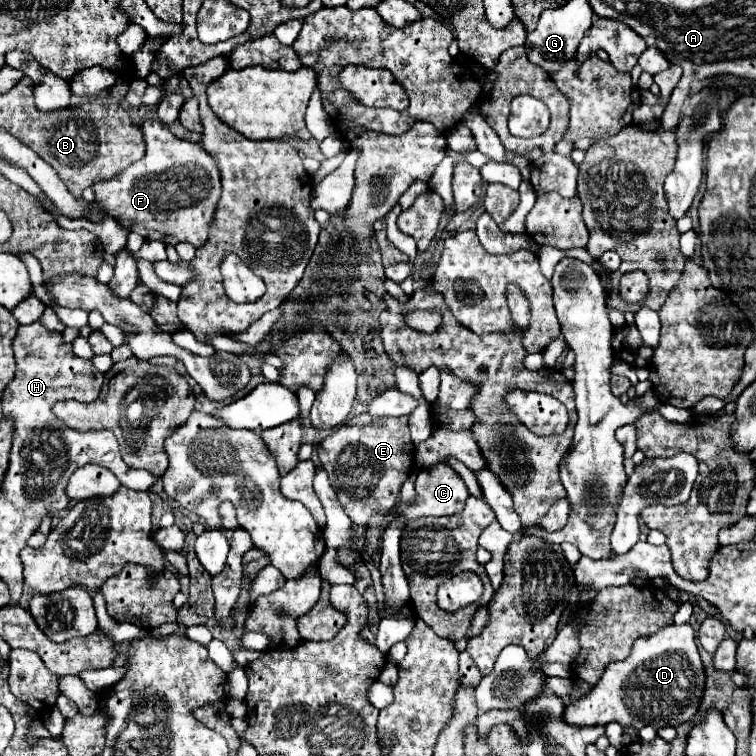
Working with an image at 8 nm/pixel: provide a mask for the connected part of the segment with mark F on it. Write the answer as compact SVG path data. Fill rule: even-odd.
M147 119L141 127L147 153L117 177L93 183L95 201L127 231L135 231L147 239L177 245L181 241L193 247L207 243L211 219L215 219L215 205L219 203L221 181L215 157L211 157L199 143L175 137L163 123Z

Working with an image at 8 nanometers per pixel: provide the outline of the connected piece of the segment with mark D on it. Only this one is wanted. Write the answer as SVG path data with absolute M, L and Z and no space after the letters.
M673 623L673 625L659 629L653 635L639 637L639 641L635 641L635 645L633 645L631 655L625 661L615 661L615 663L607 665L605 673L601 675L601 679L589 693L585 693L579 701L567 703L567 709L563 711L563 719L567 719L569 725L579 725L579 727L597 727L597 725L605 725L609 721L617 721L623 727L625 743L631 743L631 737L627 733L629 729L639 731L645 725L677 727L681 723L693 721L699 711L699 703L703 699L705 679L707 679L705 667L703 667L701 655L697 651L695 631L693 631L691 623L683 623L683 625Z

